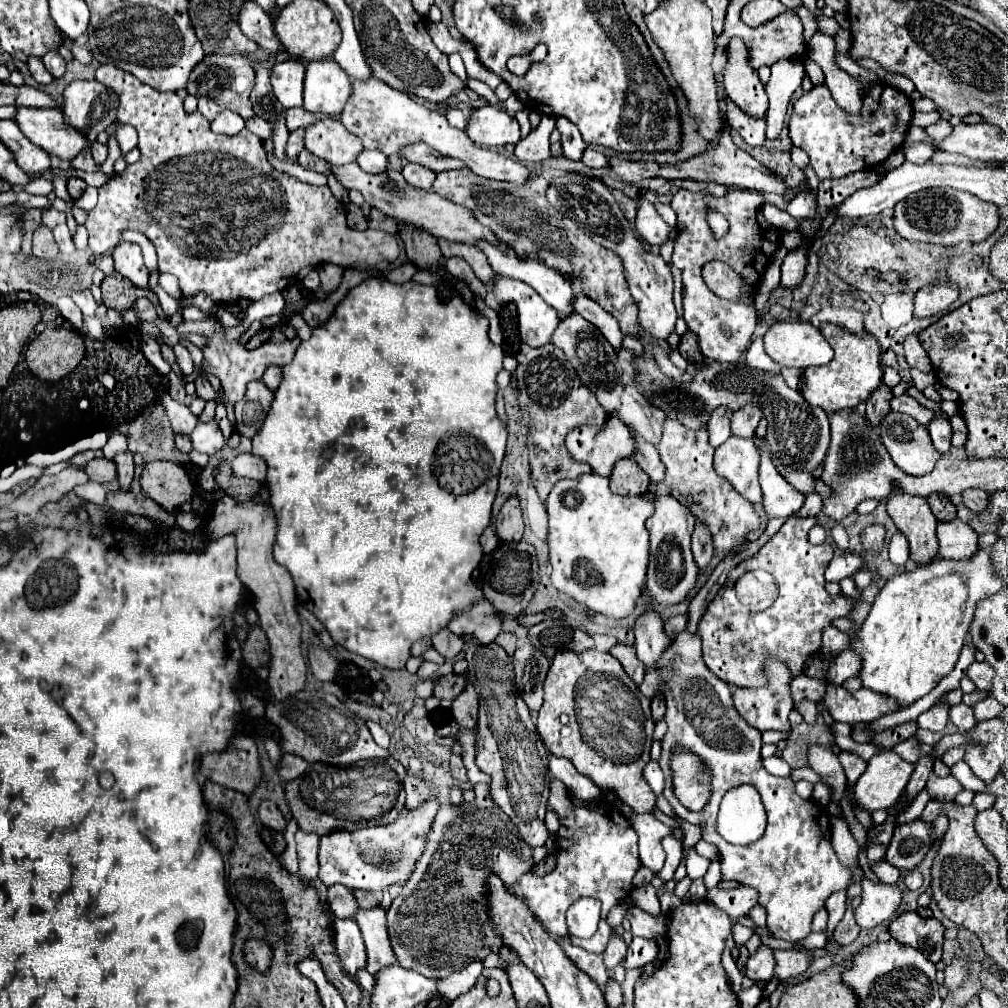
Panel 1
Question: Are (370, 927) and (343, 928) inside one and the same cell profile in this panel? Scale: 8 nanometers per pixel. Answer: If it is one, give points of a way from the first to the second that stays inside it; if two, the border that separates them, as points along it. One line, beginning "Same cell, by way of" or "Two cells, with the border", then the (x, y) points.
Two cells, with the border (353, 918), (357, 922), (357, 925), (361, 930), (361, 935), (365, 944), (365, 968)

